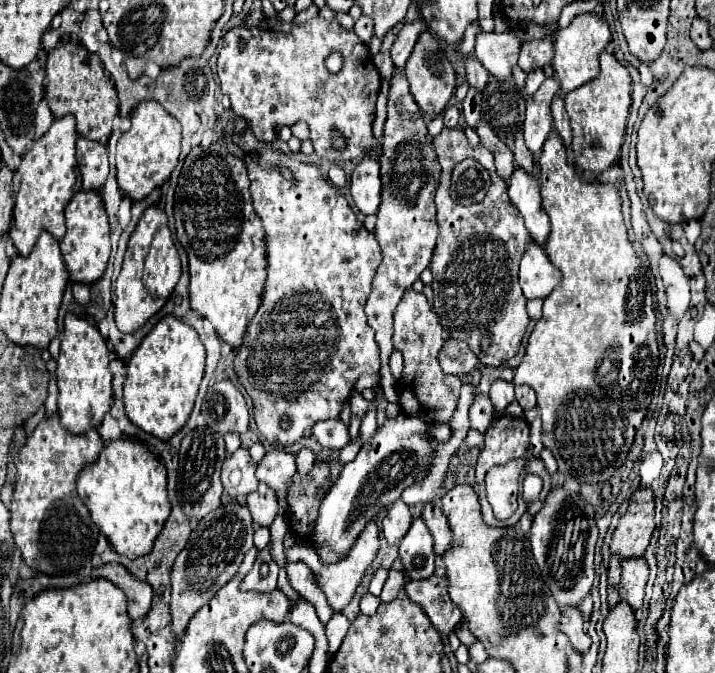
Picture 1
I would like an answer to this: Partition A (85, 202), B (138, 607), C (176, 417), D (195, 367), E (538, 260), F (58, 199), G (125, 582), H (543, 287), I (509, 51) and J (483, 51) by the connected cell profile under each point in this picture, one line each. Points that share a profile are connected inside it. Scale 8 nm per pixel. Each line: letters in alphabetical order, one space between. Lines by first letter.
A
B G
C D
E H
F
I J

